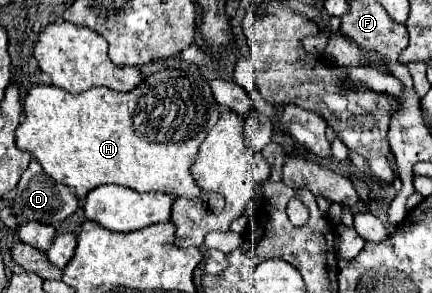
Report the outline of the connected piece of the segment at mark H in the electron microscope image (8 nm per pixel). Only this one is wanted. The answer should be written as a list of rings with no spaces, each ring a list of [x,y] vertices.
[[[188,68],[156,72],[132,92],[90,88],[82,94],[70,94],[64,88],[42,84],[32,86],[24,98],[24,120],[16,128],[16,146],[32,154],[50,178],[68,186],[80,198],[96,186],[118,184],[138,192],[164,192],[172,198],[200,198],[212,212],[220,212],[224,204],[222,196],[202,192],[190,176],[190,164],[194,164],[198,144],[202,144],[206,130],[212,128],[218,118],[218,104],[208,82]]]

